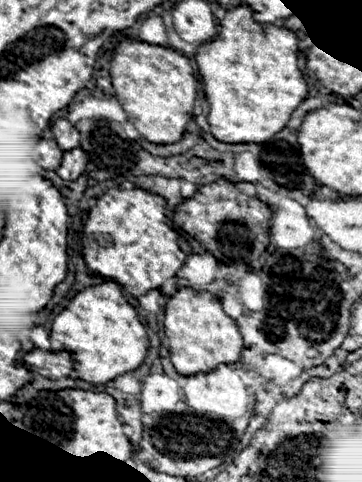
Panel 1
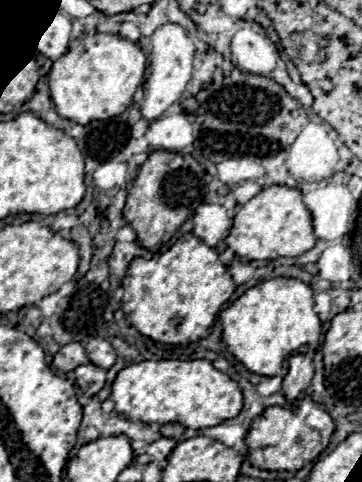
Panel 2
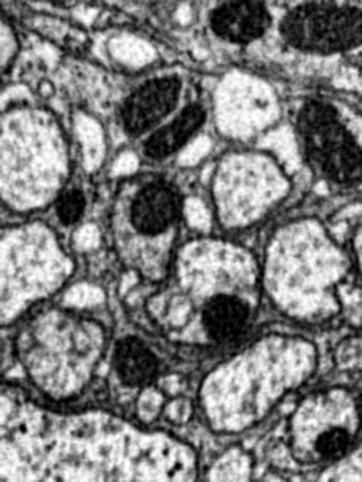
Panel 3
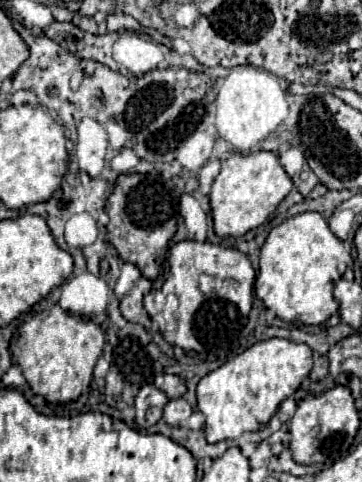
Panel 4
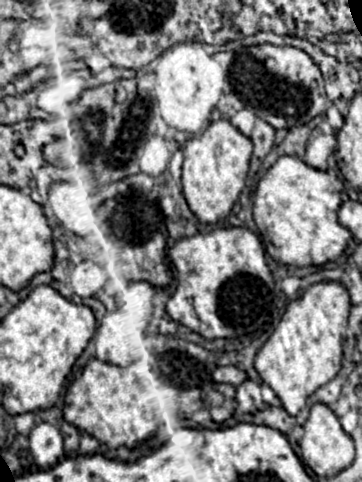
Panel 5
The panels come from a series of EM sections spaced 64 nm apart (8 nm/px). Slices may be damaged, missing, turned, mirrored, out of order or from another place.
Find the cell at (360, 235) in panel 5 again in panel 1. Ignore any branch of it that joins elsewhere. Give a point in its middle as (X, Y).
(53, 366)

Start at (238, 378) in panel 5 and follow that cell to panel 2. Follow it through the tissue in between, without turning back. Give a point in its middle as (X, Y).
(100, 352)

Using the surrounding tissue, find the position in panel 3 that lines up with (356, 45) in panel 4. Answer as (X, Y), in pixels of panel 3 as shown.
(357, 49)

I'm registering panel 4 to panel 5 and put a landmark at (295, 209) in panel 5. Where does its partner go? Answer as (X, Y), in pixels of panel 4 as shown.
(300, 265)

